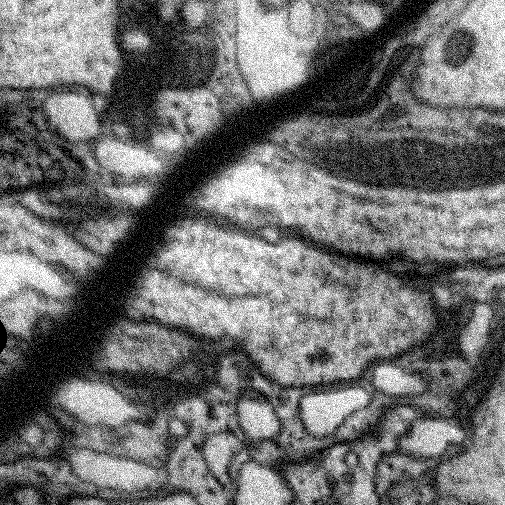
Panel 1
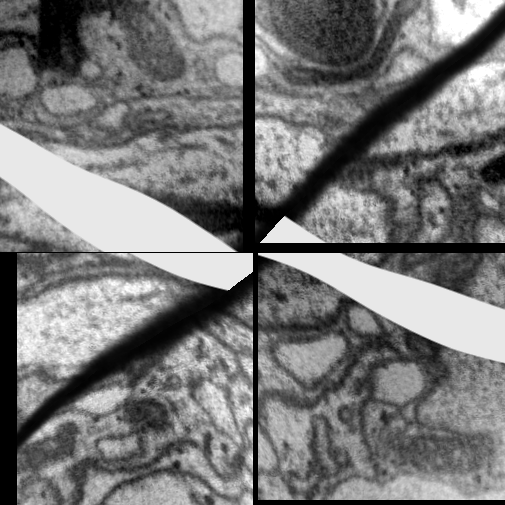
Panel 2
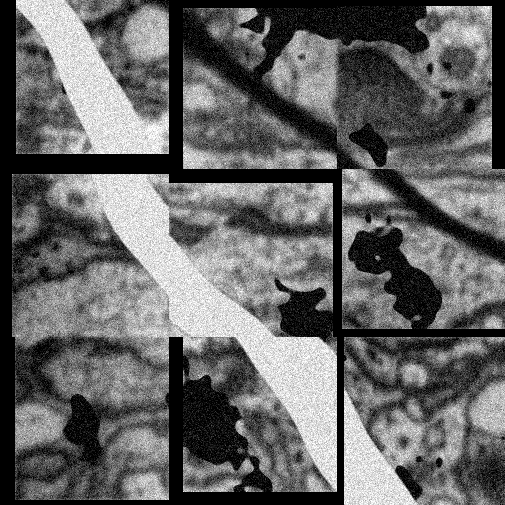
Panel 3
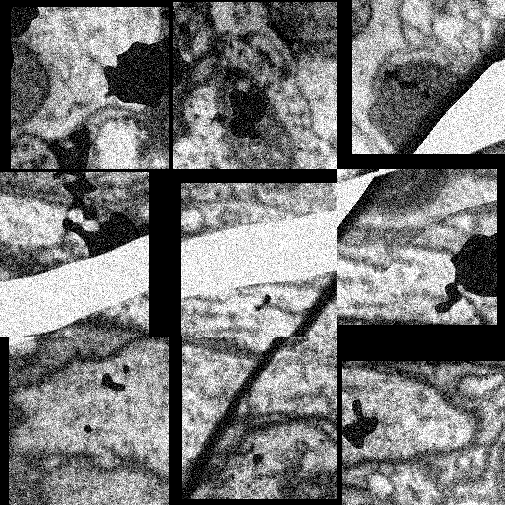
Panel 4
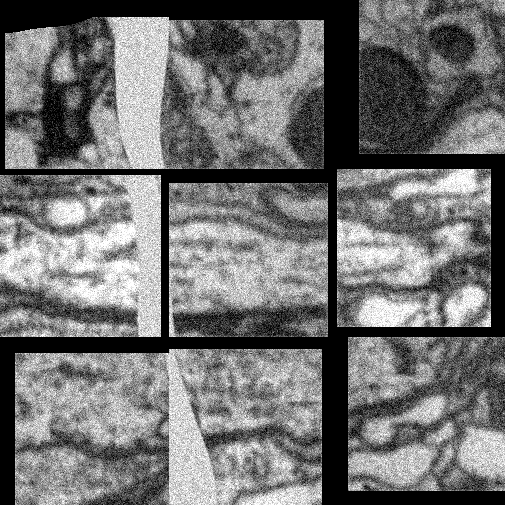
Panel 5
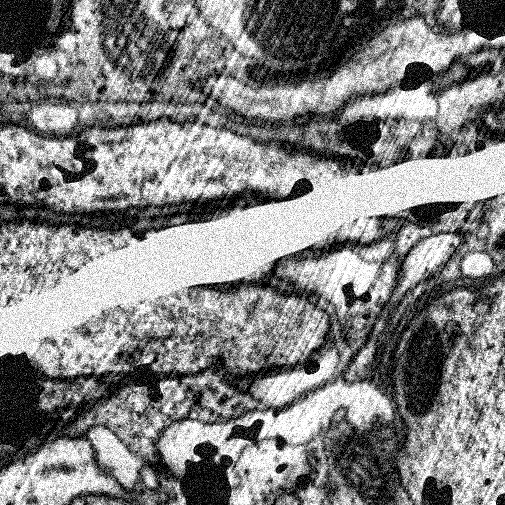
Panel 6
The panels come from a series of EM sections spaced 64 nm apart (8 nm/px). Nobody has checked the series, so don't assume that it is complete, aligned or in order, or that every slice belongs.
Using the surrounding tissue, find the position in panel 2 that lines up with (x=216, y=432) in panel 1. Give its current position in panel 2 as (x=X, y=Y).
(x=212, y=379)

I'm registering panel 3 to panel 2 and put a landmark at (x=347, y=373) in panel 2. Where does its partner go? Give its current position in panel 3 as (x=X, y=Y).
(x=469, y=395)

